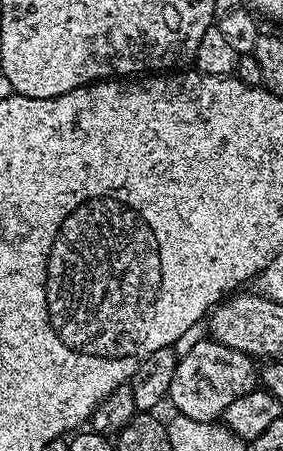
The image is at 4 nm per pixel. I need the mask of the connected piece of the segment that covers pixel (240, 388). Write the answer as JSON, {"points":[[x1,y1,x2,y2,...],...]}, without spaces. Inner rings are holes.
{"points":[[213,340,197,342,185,353,176,364,176,376,172,376,172,388,168,395,169,405,174,405,178,414,192,420,217,423,238,397,255,390,256,362,250,355]]}

